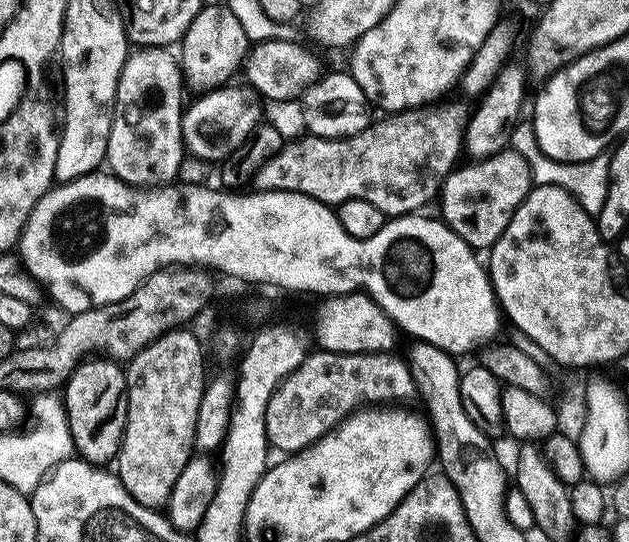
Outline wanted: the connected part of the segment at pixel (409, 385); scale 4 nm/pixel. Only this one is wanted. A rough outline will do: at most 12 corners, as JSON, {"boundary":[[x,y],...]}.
{"boundary":[[316,349],[266,405],[269,444],[305,451],[365,405],[416,399],[382,351]]}

